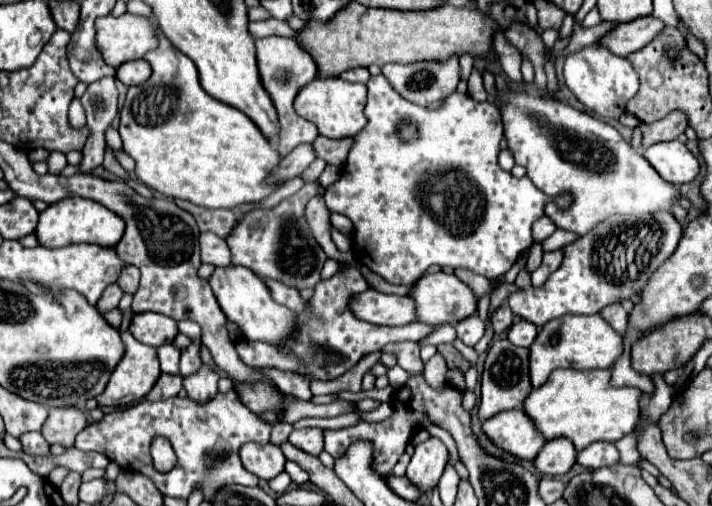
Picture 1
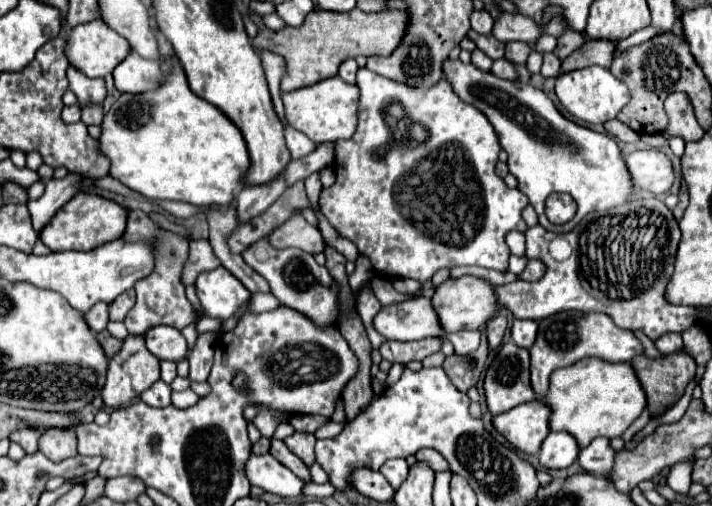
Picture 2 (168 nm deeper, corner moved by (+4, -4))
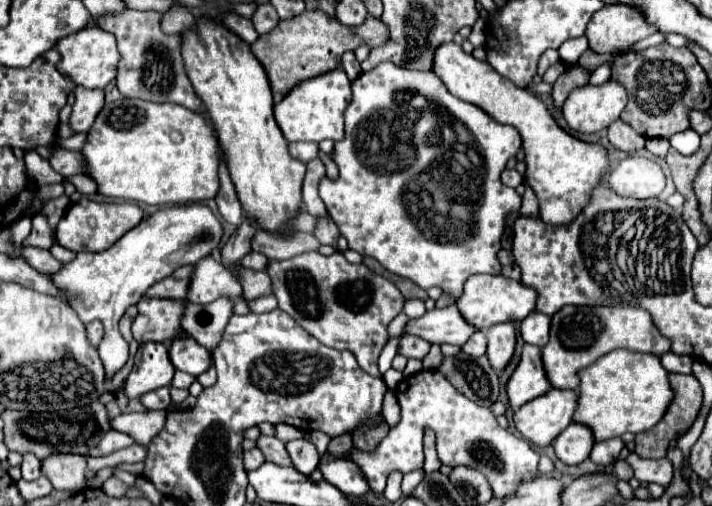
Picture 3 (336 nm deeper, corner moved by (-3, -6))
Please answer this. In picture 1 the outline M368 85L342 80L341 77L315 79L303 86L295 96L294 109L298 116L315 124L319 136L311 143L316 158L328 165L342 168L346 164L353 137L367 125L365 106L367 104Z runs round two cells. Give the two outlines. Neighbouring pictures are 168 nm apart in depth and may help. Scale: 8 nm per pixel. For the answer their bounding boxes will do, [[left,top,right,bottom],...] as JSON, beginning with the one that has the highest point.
[[294,77,367,138],[311,136,353,168]]

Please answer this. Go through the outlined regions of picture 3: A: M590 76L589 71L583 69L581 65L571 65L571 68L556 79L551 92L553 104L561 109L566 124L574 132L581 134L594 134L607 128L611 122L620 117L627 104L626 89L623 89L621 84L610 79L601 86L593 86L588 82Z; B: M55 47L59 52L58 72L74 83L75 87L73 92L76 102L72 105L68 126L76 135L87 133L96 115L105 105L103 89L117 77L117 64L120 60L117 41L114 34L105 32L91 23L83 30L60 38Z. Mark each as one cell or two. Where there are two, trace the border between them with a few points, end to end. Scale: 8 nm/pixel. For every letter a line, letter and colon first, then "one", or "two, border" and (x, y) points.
A: two, border (589, 83), (577, 87), (565, 99), (562, 108)
B: two, border (75, 87), (82, 86), (102, 89)

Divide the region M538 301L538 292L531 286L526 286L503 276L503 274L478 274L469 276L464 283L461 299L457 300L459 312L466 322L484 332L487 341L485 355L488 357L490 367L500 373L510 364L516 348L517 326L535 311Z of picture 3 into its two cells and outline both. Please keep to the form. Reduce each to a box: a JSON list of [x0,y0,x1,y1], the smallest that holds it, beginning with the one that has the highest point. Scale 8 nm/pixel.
[[457,274,538,332],[485,322,516,373]]

